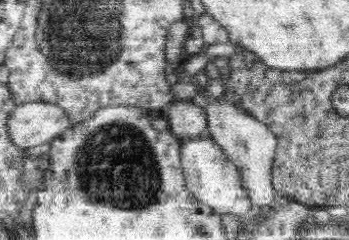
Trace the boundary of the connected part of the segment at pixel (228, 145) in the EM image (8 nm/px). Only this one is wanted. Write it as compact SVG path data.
M218 101L208 105L206 109L207 134L223 148L228 160L234 163L238 169L253 211L262 214L267 212L274 206L274 194L276 194L271 183L273 179L271 168L274 162L274 151L277 147L276 138L263 122L256 120L234 105Z

